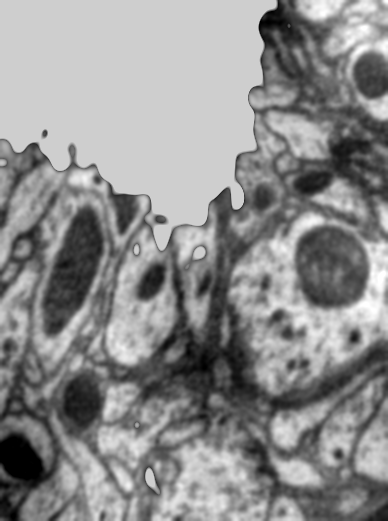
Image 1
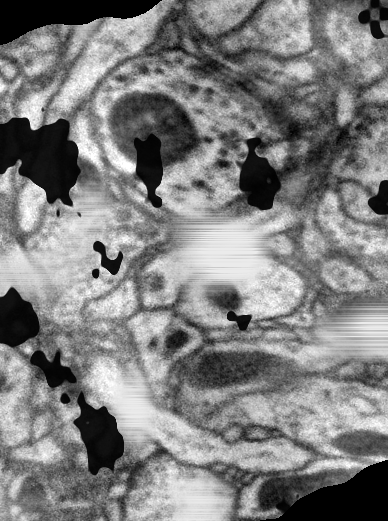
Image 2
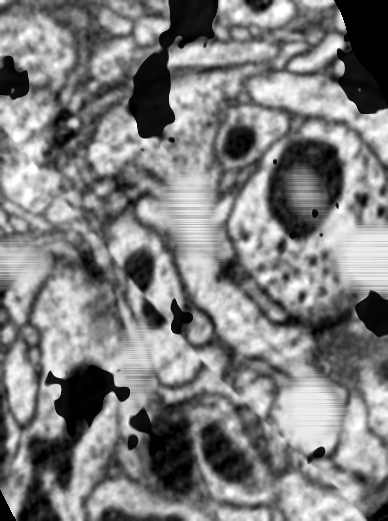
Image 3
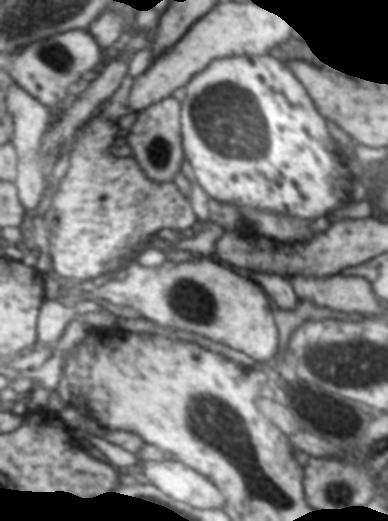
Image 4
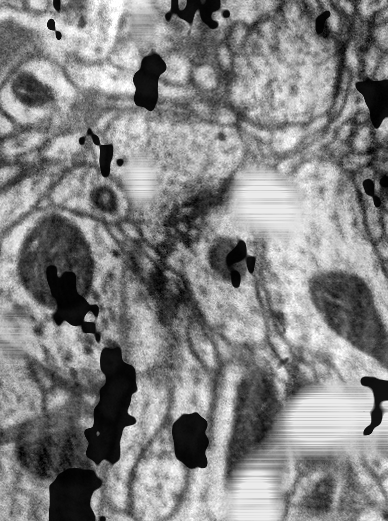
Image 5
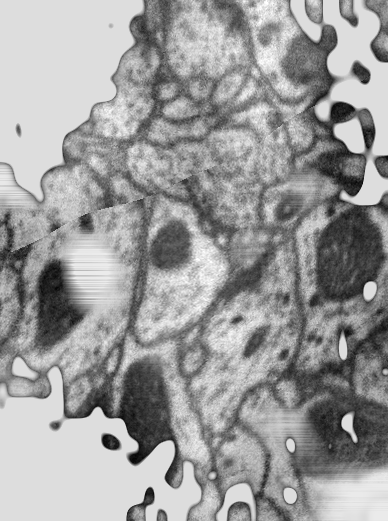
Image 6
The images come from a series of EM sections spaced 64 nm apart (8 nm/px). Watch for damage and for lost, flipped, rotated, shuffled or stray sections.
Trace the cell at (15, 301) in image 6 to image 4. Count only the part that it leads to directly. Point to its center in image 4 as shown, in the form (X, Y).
(176, 479)

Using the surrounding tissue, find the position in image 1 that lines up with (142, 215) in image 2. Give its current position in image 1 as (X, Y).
(257, 213)

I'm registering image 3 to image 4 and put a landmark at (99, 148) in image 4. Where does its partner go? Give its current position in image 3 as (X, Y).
(210, 94)

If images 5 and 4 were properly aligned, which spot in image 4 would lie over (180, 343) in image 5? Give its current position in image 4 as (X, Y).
(287, 267)

